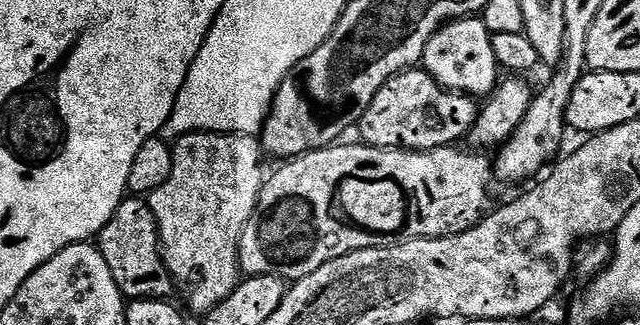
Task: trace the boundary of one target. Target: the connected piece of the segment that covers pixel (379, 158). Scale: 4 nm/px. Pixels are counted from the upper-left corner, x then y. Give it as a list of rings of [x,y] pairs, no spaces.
[[[342,145],[310,150],[283,161],[279,165],[282,167],[263,181],[254,215],[238,245],[238,265],[243,275],[274,274],[297,280],[312,276],[316,268],[324,268],[324,264],[352,252],[396,246],[408,238],[449,238],[462,234],[478,225],[491,209],[490,185],[496,182],[496,170],[485,153],[458,150],[462,148],[457,145],[435,150]]]

